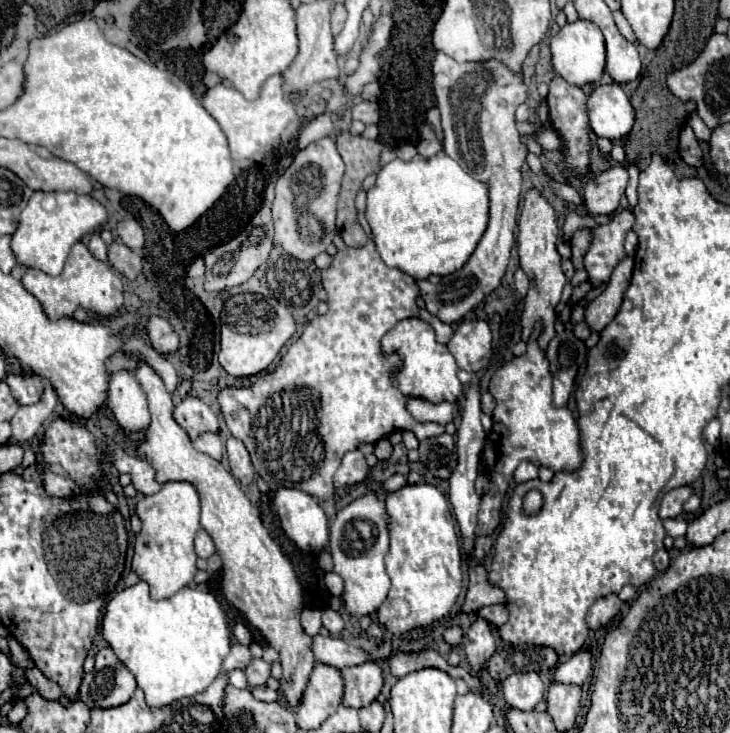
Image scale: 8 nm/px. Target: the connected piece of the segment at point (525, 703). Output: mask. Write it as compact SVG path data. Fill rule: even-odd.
M512 674L504 680L502 684L502 692L506 698L506 704L522 710L522 712L530 712L536 708L538 702L544 700L544 684L538 678L538 674Z

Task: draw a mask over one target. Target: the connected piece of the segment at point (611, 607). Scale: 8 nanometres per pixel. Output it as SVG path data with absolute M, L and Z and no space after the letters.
M608 594L608 596L596 600L596 602L590 606L588 616L586 616L588 626L590 626L592 630L598 630L598 628L606 626L606 624L618 614L620 606L622 606L622 602L620 602L620 598L618 598L616 594Z

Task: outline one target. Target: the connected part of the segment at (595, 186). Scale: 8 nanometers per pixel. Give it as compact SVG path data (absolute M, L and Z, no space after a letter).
M612 166L588 180L584 188L584 212L588 216L610 216L620 206L626 184L628 172L624 166Z

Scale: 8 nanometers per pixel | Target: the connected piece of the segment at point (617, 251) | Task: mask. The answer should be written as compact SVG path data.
M630 210L616 212L608 224L596 228L596 238L584 256L584 266L594 286L610 280L614 266L626 256L624 240L634 224L634 214Z

